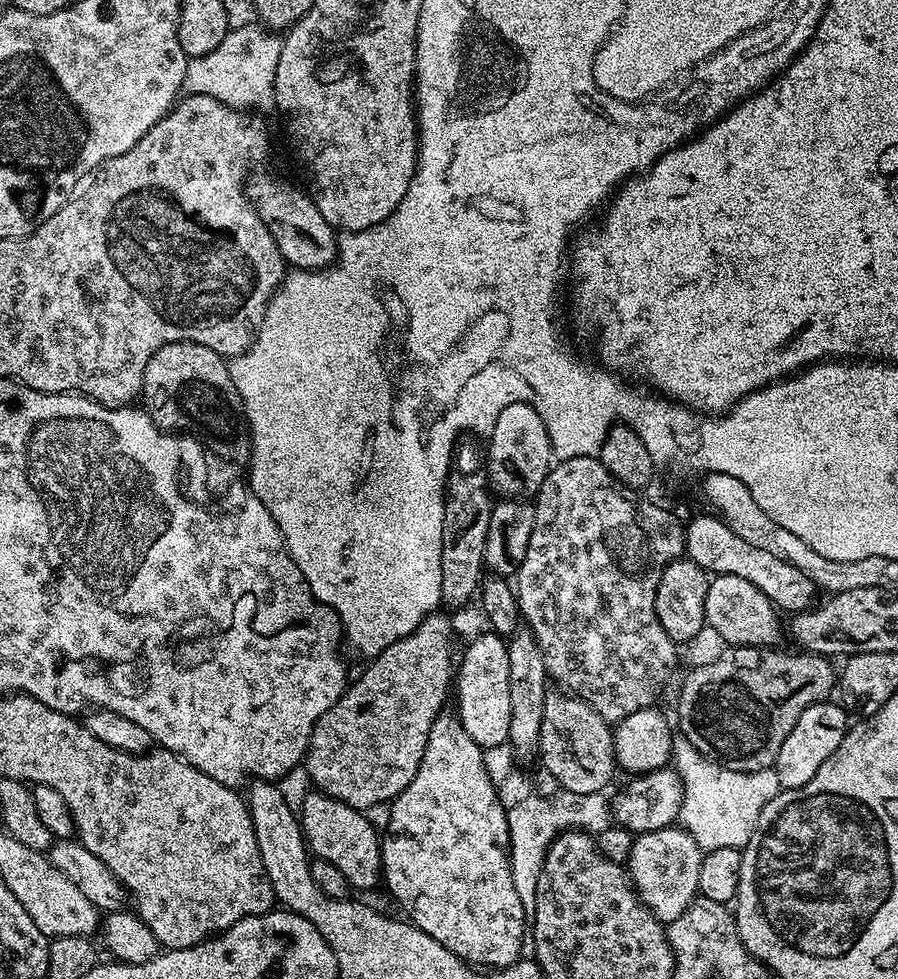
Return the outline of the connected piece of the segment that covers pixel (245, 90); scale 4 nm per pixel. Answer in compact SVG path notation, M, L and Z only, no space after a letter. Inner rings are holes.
M250 24L248 26L240 26L238 28L233 27L232 29L229 29L226 38L224 38L222 42L220 42L218 46L216 46L214 50L210 52L210 54L191 57L188 61L187 72L185 72L184 74L185 91L189 95L212 97L216 101L220 101L223 104L227 105L228 108L232 108L236 111L248 112L250 111L250 108L254 108L256 110L272 110L275 107L275 88L273 84L274 78L277 74L278 57L281 54L281 46L283 44L283 41L281 40L281 37L279 35L272 33L269 29L263 28L261 25L258 26Z

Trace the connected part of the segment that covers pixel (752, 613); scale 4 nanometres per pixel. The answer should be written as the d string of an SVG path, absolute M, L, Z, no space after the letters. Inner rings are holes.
M713 575L708 581L708 593L706 594L706 624L707 627L713 628L721 641L724 640L728 646L772 646L776 640L776 615L778 609L772 600L762 594L762 590L758 590L758 586L754 586L750 582L746 582L746 578L738 578L737 576L718 576Z

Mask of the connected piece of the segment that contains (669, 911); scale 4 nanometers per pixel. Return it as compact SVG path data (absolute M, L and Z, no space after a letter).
M669 826L637 835L626 858L626 871L642 903L667 926L675 922L697 899L702 849L681 826Z

